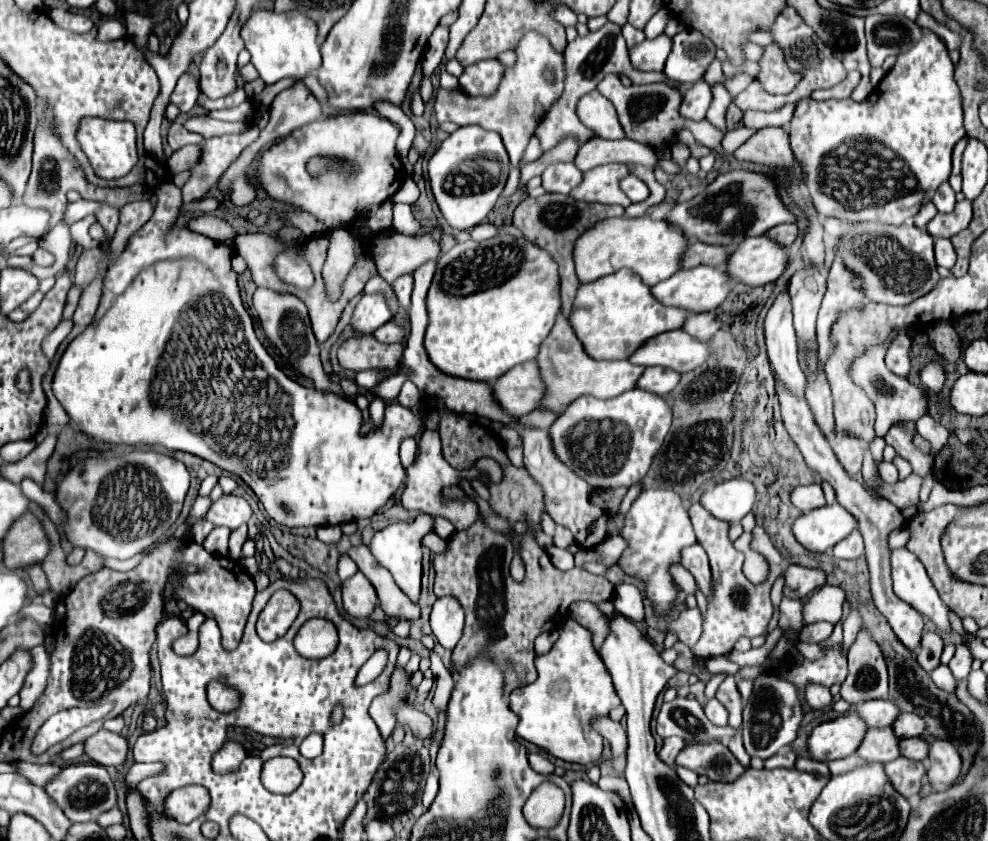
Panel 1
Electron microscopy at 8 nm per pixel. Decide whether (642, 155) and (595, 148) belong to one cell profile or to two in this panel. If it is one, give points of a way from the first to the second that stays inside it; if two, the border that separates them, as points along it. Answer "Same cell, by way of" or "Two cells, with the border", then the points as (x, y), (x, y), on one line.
Same cell, by way of (619, 147)

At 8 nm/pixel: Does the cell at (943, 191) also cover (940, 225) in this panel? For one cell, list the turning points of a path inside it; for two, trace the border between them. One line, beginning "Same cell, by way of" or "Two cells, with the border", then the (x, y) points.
Two cells, with the border (939, 212), (951, 213), (954, 210), (954, 207), (957, 203)

